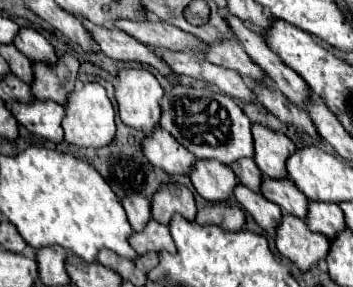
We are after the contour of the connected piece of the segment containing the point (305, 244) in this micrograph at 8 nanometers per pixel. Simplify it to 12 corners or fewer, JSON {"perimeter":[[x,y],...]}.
{"perimeter":[[283,215],[275,243],[301,271],[327,257],[331,241]]}

